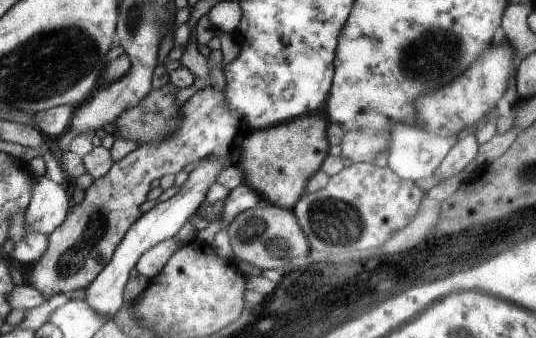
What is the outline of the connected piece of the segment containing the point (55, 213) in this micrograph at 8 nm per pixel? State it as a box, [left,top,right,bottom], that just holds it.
[24,176,69,236]

